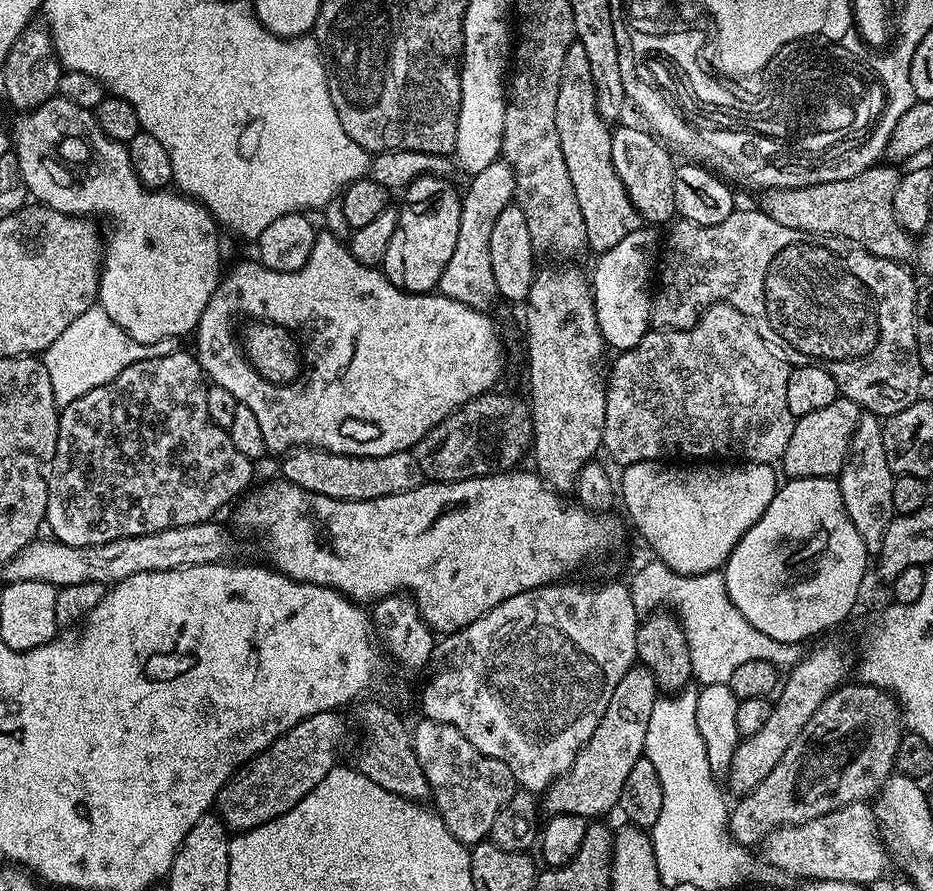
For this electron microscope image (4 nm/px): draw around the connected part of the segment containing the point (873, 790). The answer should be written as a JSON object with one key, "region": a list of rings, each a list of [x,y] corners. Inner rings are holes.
{"region":[[[863,682],[845,683],[831,692],[818,706],[814,718],[802,726],[802,734],[790,742],[790,750],[782,754],[778,766],[754,786],[752,792],[739,797],[728,818],[728,831],[737,844],[759,845],[771,832],[788,828],[791,824],[805,824],[819,816],[837,812],[847,804],[871,801],[879,796],[880,789],[889,783],[896,767],[898,742],[902,735],[902,713],[895,696],[883,688]]]}

